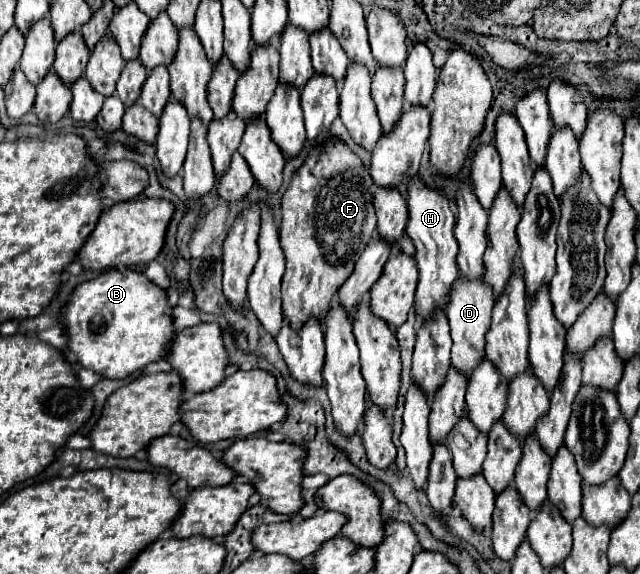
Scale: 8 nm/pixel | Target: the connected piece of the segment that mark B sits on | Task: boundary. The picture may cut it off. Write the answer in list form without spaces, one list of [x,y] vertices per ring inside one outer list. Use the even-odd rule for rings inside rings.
[[[133,268],[109,270],[95,280],[83,282],[71,294],[71,300],[63,308],[61,318],[65,320],[65,328],[69,334],[69,352],[77,358],[77,364],[89,370],[95,370],[103,378],[127,378],[147,364],[165,360],[169,354],[169,340],[177,334],[173,324],[173,306],[169,306],[167,290],[153,284],[143,272]]]

